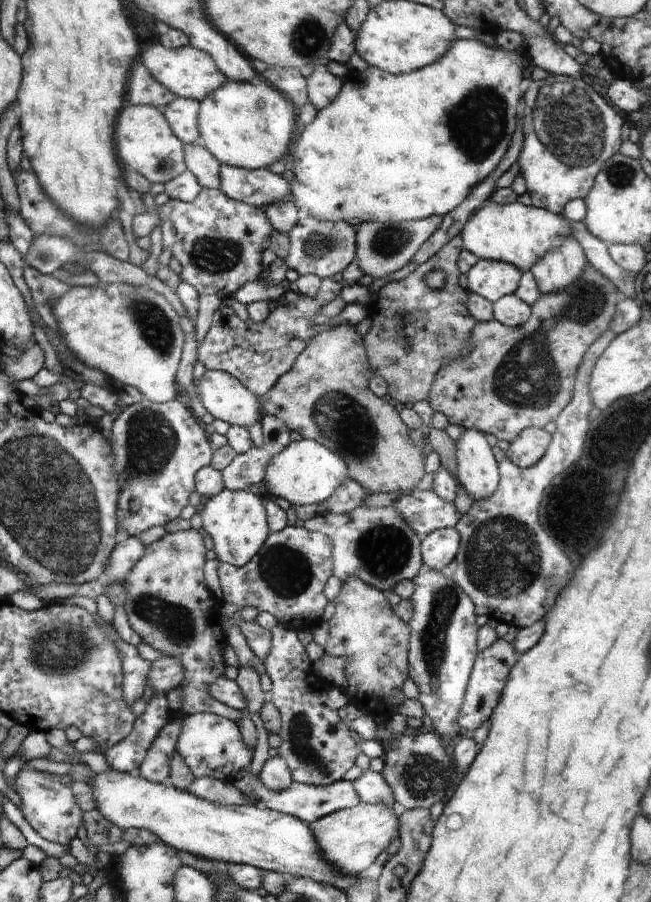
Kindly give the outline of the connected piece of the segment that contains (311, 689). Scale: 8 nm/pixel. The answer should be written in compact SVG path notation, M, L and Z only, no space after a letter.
M278 623L270 632L272 648L263 663L272 681L272 689L268 694L268 699L274 703L281 716L281 727L277 732L277 735L281 738L280 746L277 748L278 754L285 758L294 781L323 787L329 785L330 782L334 782L334 780L341 781L344 772L348 772L354 766L354 760L360 754L360 748L352 740L348 726L346 726L346 730L340 730L340 726L338 726L340 724L338 710L347 706L349 700L342 689L321 678L316 678L316 674L312 670L311 658L306 656L306 650L298 640L296 630L292 632L292 630L288 630L288 625Z

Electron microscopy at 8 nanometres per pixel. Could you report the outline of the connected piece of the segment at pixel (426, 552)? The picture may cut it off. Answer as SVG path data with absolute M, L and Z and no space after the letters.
M455 526L432 532L421 543L424 564L442 572L457 557L459 546L460 537Z

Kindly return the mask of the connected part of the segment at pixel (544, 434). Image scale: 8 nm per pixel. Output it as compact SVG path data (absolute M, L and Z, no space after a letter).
M528 427L521 432L518 438L509 443L509 448L504 452L520 468L532 468L544 458L548 444L551 442L552 436L545 429Z

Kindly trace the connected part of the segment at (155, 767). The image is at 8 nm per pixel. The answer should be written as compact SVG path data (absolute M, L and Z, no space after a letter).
M182 716L175 717L166 724L140 766L140 774L149 781L161 783L171 775L171 762L177 750L177 740L181 731Z

